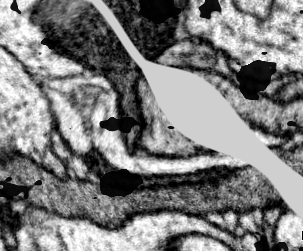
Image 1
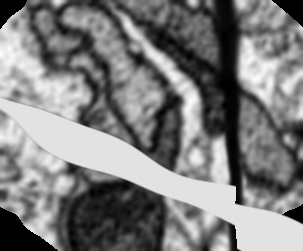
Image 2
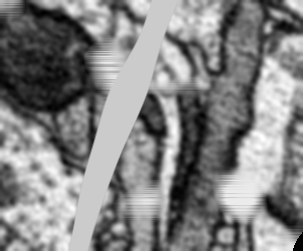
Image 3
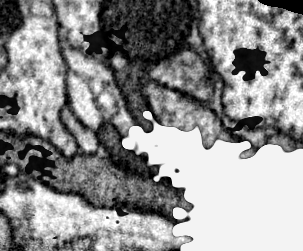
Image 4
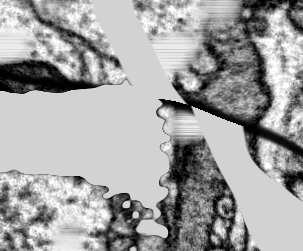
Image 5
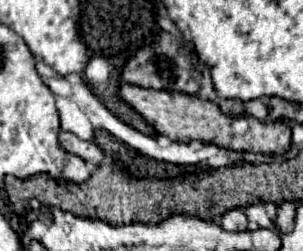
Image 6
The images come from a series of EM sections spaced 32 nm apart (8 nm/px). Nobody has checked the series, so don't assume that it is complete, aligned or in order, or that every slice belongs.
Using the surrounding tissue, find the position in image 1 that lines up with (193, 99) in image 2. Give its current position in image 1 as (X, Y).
(122, 164)

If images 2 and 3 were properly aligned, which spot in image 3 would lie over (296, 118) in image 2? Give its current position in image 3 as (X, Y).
(284, 38)

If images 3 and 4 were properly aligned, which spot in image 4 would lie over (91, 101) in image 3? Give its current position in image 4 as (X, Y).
(157, 80)

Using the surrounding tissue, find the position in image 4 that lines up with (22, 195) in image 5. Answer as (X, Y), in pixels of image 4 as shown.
(258, 36)

